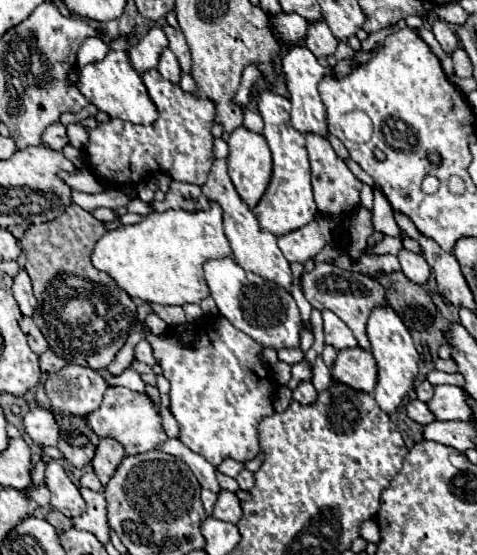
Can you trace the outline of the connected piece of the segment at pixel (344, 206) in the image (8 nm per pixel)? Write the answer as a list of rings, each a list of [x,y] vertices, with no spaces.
[[[306,134],[306,148],[312,166],[312,186],[314,186],[314,200],[318,212],[322,214],[342,214],[354,212],[360,206],[360,188],[362,182],[348,170],[346,162],[336,156],[330,142],[318,134]]]

